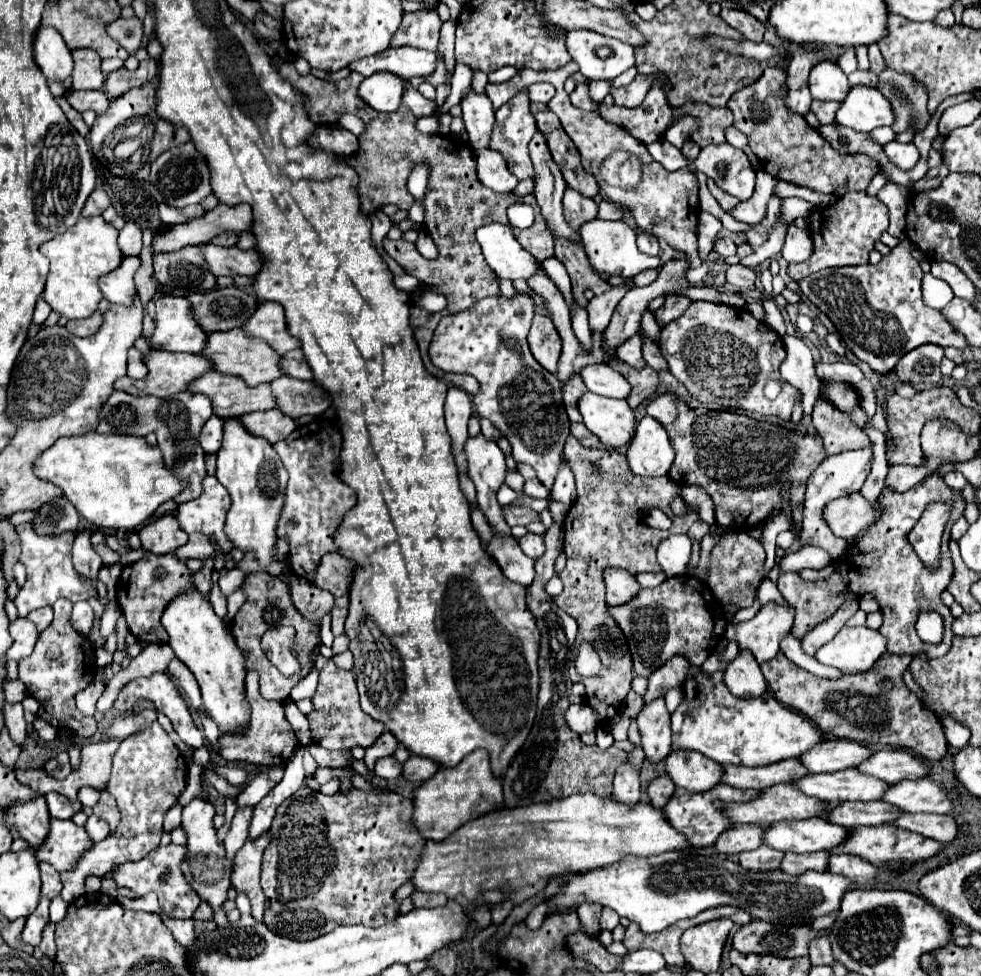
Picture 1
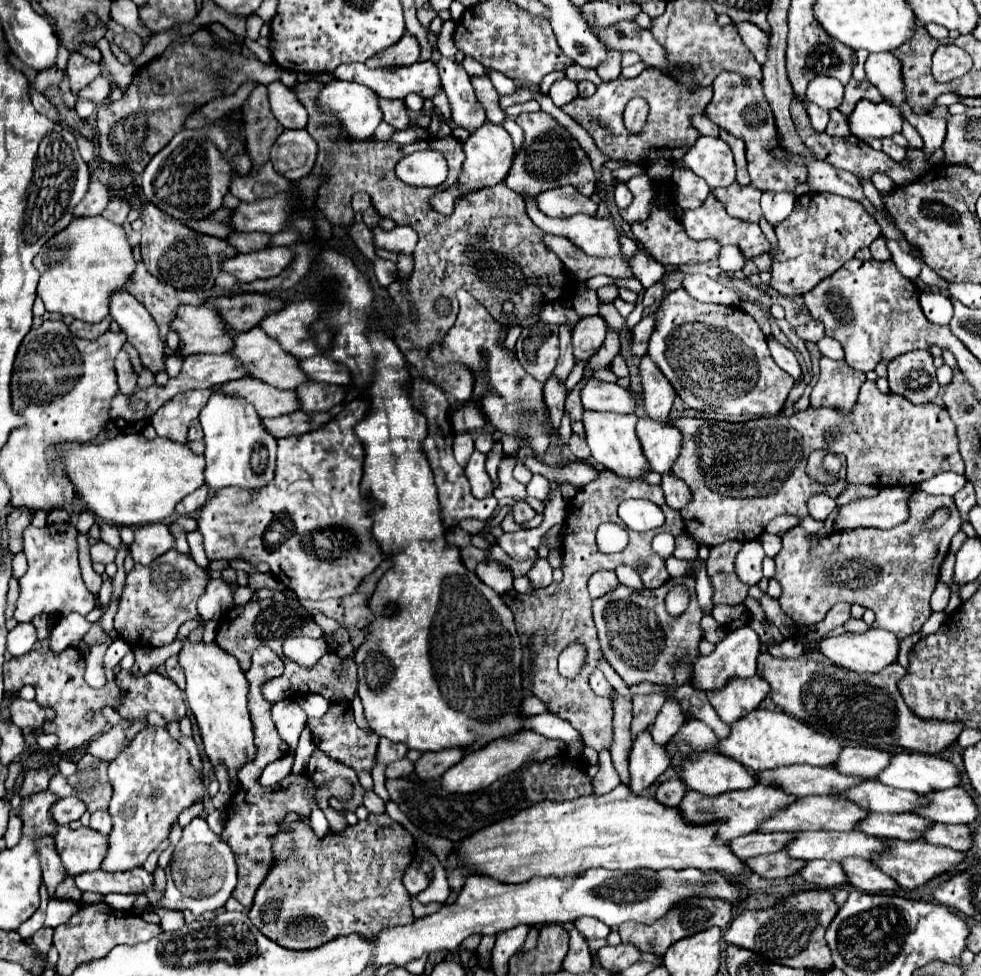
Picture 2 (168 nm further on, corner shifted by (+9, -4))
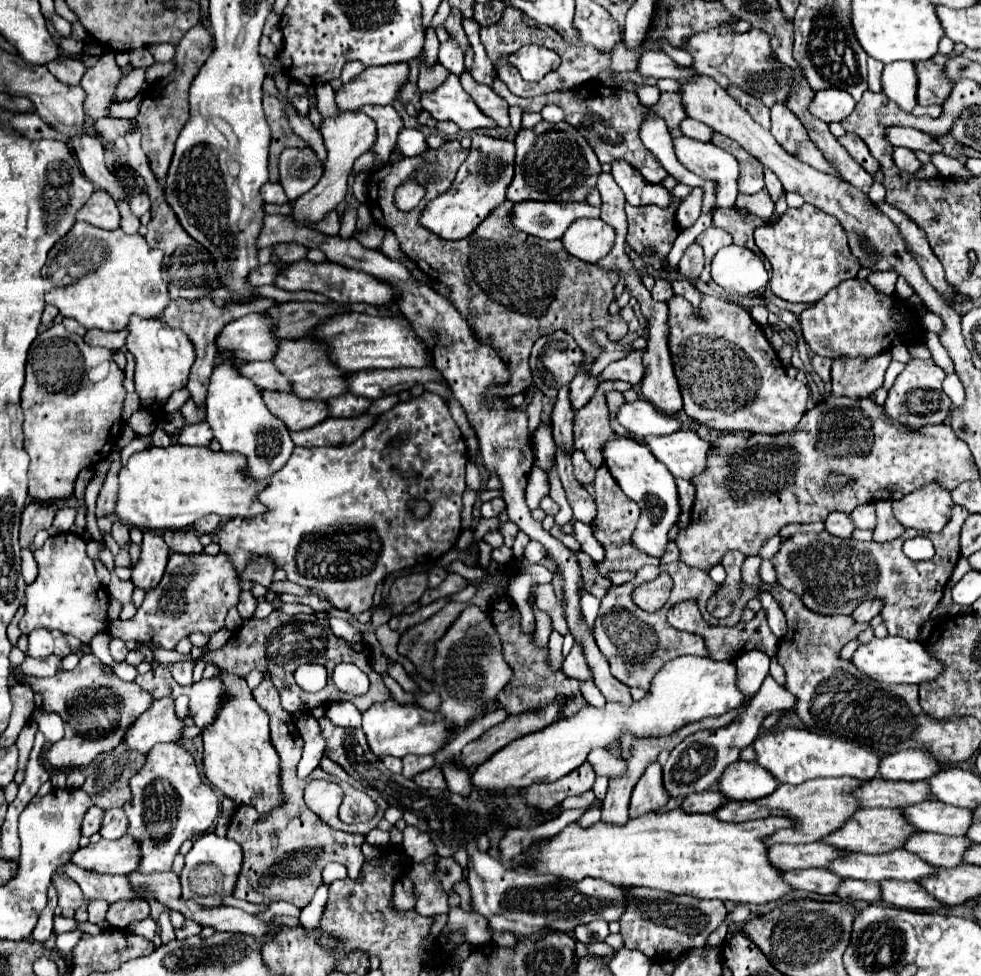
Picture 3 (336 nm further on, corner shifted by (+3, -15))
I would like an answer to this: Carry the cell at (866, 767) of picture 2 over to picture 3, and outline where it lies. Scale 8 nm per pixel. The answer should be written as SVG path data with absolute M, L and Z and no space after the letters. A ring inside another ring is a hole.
M904 750L892 756L886 756L878 764L878 776L884 780L926 780L932 774L942 770L942 764L936 762L928 752L922 750Z

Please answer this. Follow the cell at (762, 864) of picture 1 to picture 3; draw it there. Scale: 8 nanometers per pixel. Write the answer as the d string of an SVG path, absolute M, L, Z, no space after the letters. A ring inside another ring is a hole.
M808 868L808 870L798 870L798 872L782 872L782 880L786 880L792 888L798 890L808 890L808 892L818 892L818 894L834 894L840 876L828 872L828 870L818 870L818 868Z

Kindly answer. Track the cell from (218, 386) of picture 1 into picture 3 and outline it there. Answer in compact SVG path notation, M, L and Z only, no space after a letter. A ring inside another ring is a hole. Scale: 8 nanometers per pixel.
M264 390L262 400L270 408L270 412L274 412L274 416L278 416L278 420L282 420L286 424L288 430L312 428L318 422L328 418L328 410L326 410L324 402L302 400L302 398L294 396L292 392Z

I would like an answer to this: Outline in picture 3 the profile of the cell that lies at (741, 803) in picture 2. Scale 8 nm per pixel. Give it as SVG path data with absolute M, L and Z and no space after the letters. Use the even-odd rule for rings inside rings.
M818 778L818 780L806 780L802 784L780 784L770 796L752 800L752 802L726 802L724 806L720 806L718 810L712 812L712 816L716 816L718 820L724 822L746 822L746 820L754 820L754 818L766 818L770 814L782 814L788 816L792 820L792 826L788 830L778 830L770 836L766 836L764 844L772 846L778 842L784 844L806 844L806 842L816 842L822 836L826 836L826 832L834 832L838 830L850 816L854 810L858 810L856 800L850 796L850 792L862 784L856 778Z

